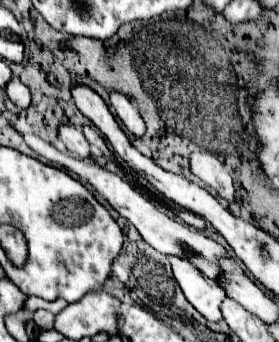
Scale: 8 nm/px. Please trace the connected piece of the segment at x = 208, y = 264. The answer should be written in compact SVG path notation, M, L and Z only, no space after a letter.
M20 130L20 132L22 132L22 136L24 136L24 140L26 140L26 144L28 144L34 152L38 152L40 156L44 156L46 160L50 160L50 162L54 162L54 164L64 166L66 170L78 174L80 178L88 180L88 182L112 204L114 210L118 210L124 218L128 218L128 220L136 226L136 230L140 232L140 236L142 236L154 250L158 250L158 252L162 252L162 254L166 254L166 256L184 258L184 260L188 260L194 268L198 268L204 276L212 278L214 282L220 280L220 260L222 260L222 258L230 258L230 254L228 254L228 250L226 250L224 246L220 246L218 242L206 238L202 232L198 232L198 230L186 226L184 222L180 222L180 220L176 220L174 216L168 216L166 212L162 212L160 208L156 208L140 190L136 190L128 180L120 178L118 174L112 174L110 170L106 170L106 168L102 168L102 166L98 166L98 164L94 164L94 162L90 162L90 160L72 158L70 154L56 150L54 146L50 146L46 140L42 140L40 136L36 136L36 134L32 134L32 132L24 132L24 130Z

